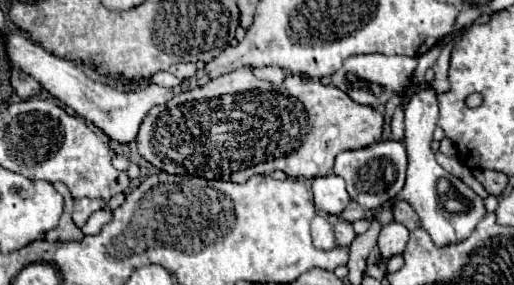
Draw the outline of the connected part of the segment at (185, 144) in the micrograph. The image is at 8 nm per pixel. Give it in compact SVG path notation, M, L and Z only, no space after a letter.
M241 67L211 79L209 83L197 87L197 91L185 91L163 105L155 105L141 123L137 151L153 167L171 175L193 175L203 179L245 183L255 173L271 173L281 169L295 179L305 179L305 175L313 179L331 173L337 153L367 147L379 141L381 133L381 113L373 107L353 103L349 95L333 85L321 85L319 81L303 75L287 75L281 85L273 85L257 79L249 67Z

